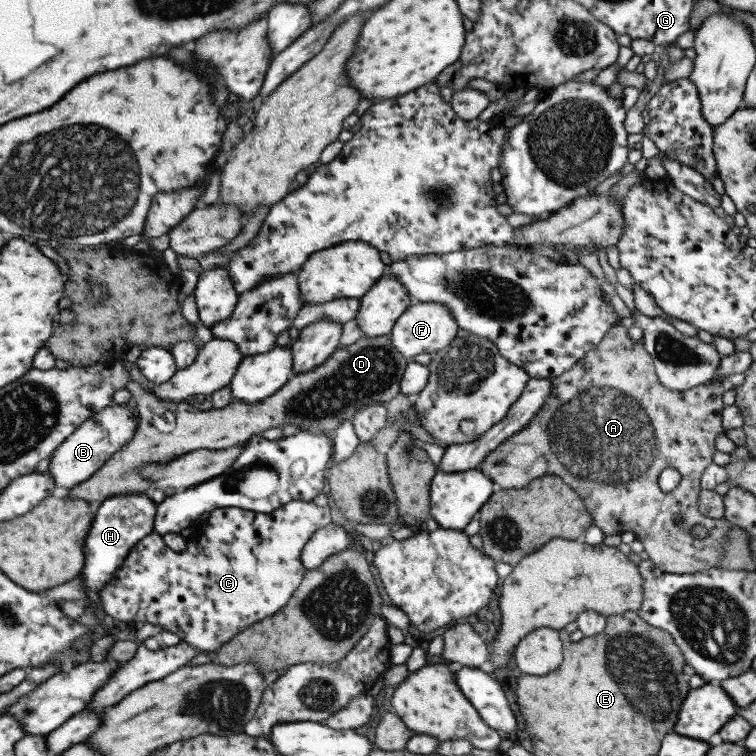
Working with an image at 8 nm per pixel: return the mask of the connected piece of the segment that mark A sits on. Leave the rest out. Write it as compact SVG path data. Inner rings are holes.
M616 324L615 327L612 327L606 333L606 336L602 338L600 344L595 346L594 350L589 350L581 361L576 362L570 370L563 372L560 376L553 377L551 381L552 386L549 397L546 398L540 410L534 415L534 418L530 420L522 430L513 434L508 440L499 444L496 450L490 452L481 462L481 466L478 469L486 474L486 477L490 478L497 488L502 489L526 488L526 486L529 486L530 482L536 480L538 476L545 476L546 474L560 476L568 486L572 486L572 489L576 490L576 493L582 496L585 508L592 515L593 524L597 526L606 537L621 535L624 532L633 532L633 534L636 534L636 540L644 545L645 551L649 554L649 559L654 562L662 572L670 574L694 574L704 569L719 566L719 556L723 556L723 550L720 548L725 548L724 541L726 541L726 535L728 535L728 531L730 531L730 524L726 522L725 518L714 519L702 515L697 506L697 501L702 490L700 488L700 477L702 477L702 472L713 463L713 456L717 451L715 447L716 437L726 432L722 426L721 414L726 406L722 402L722 394L724 394L727 386L716 381L682 391L666 388L659 381L654 368L653 358L649 352L646 352L643 342L641 340L634 341L630 339L630 337L628 337L627 328L622 327L620 324ZM666 468L674 468L678 470L681 475L680 484L669 494L662 492L658 487L658 478Z

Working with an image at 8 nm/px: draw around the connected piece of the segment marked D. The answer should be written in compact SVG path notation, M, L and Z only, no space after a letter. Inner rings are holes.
M366 335L360 337L356 342L349 345L339 345L339 347L328 357L320 366L315 369L292 375L289 381L264 400L256 404L248 404L238 399L233 399L230 404L224 408L202 410L190 405L189 402L166 402L160 401L152 393L140 387L137 381L130 381L125 388L132 394L132 403L136 407L136 413L139 416L139 423L134 436L122 448L119 448L92 476L89 480L74 486L66 498L72 500L86 500L88 504L92 502L103 502L104 499L118 495L126 494L145 494L152 483L142 477L142 468L146 466L166 466L167 462L173 461L173 458L182 456L193 450L224 450L231 446L245 444L252 434L262 433L270 428L283 428L284 426L299 426L299 428L312 428L316 426L318 430L325 433L333 433L340 424L345 420L353 420L354 415L365 406L376 404L377 402L388 403L398 393L400 393L400 381L402 380L405 368L409 360L395 349L389 335L370 338ZM157 406L172 411L176 417L176 427L172 432L160 432L154 425L154 410Z

